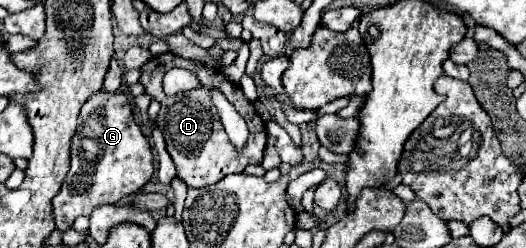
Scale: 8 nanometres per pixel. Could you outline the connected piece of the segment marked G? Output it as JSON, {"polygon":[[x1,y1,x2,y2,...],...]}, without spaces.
{"polygon":[[96,92,82,106,78,130,72,138,70,172,64,178,60,194,52,200,58,230,68,230,76,216,90,216,92,208,116,204,122,198,142,190,154,172,152,150,138,124,132,118,132,104,126,92]]}

